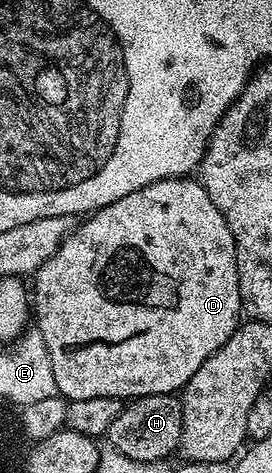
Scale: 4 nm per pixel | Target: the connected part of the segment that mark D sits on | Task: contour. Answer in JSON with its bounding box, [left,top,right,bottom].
[33,177,244,401]

